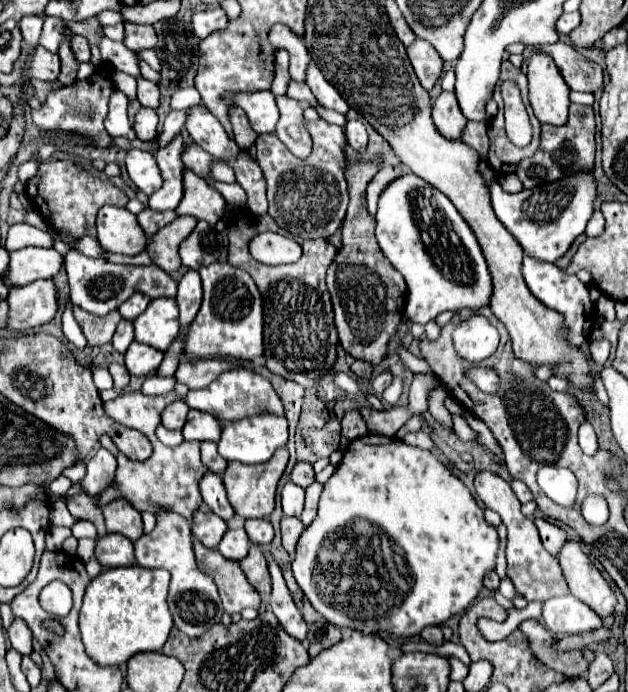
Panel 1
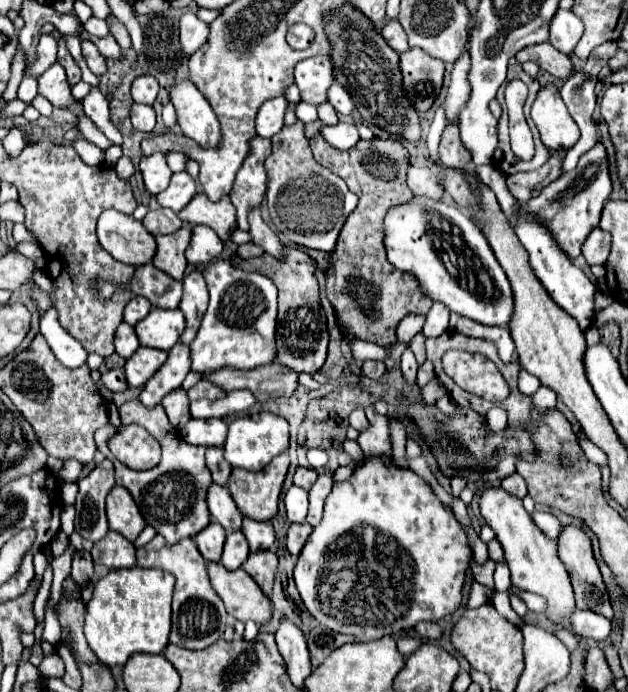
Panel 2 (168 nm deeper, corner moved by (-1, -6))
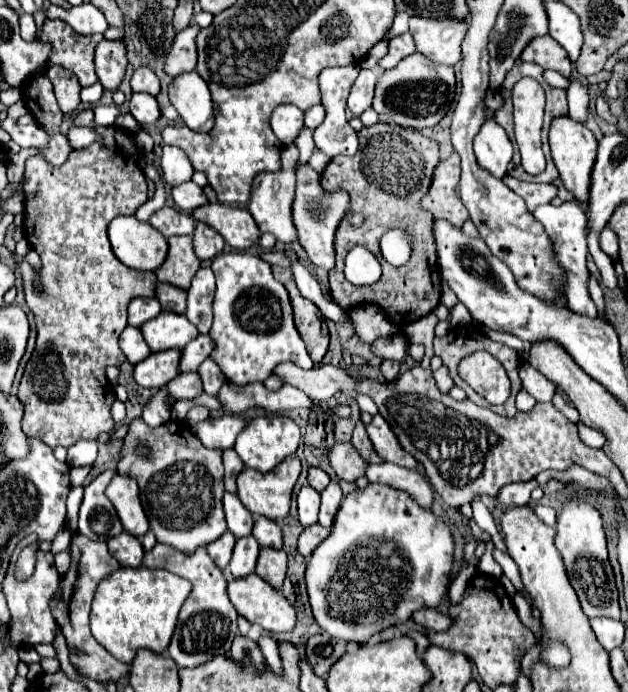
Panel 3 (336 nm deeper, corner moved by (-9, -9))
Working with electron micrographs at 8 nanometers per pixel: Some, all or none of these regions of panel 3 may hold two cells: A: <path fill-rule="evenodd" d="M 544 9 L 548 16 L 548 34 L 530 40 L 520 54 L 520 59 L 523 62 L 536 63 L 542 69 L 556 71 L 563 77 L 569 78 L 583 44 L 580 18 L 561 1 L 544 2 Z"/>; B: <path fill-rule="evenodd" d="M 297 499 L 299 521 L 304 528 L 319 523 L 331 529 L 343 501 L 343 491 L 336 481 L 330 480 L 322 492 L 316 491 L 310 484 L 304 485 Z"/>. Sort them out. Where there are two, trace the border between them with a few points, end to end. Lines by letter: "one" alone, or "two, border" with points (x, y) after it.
A: two, border (547, 35), (564, 49), (567, 58), (573, 64)
B: two, border (321, 492), (318, 507), (318, 522)

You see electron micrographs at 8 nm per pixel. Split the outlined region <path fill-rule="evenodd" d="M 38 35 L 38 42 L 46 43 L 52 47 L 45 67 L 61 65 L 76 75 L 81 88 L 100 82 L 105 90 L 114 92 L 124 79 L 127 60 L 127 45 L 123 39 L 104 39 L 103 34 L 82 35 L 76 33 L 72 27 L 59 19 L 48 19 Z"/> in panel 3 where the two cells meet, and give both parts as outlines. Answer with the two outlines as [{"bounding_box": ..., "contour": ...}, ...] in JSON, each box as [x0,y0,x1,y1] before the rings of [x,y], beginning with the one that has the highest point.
[{"bounding_box":[38,19,103,88],"contour":[[[48,19],[38,35],[38,42],[52,47],[45,67],[61,65],[76,75],[81,88],[98,82],[95,70],[95,49],[103,34],[82,35],[59,19]]]},{"bounding_box":[95,38,127,92],"contour":[[[102,38],[95,49],[95,70],[98,82],[105,90],[114,92],[124,79],[127,60],[127,45],[123,39]]]}]

